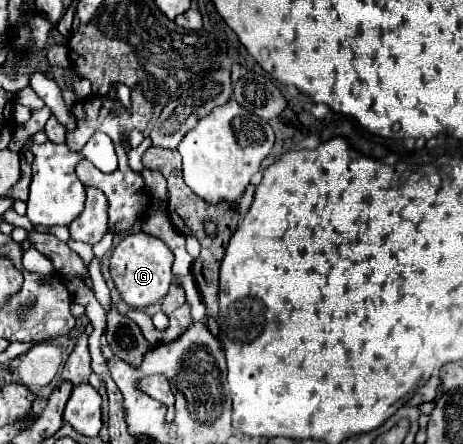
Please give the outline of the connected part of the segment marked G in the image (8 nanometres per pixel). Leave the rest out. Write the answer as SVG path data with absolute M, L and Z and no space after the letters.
M132 233L126 235L114 249L112 259L110 259L110 275L114 279L116 289L120 291L122 299L130 305L130 307L146 307L152 303L158 303L170 289L174 275L172 275L172 261L174 255L172 251L166 247L166 243L162 243L160 239L146 235L146 233Z

